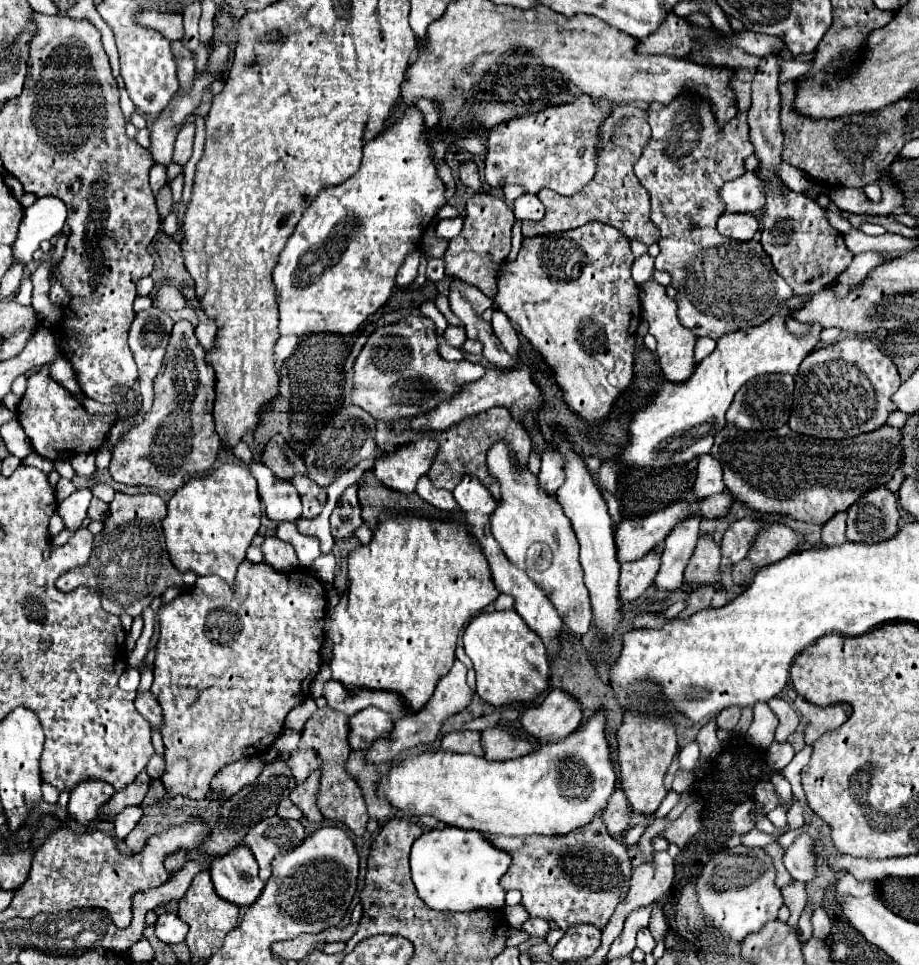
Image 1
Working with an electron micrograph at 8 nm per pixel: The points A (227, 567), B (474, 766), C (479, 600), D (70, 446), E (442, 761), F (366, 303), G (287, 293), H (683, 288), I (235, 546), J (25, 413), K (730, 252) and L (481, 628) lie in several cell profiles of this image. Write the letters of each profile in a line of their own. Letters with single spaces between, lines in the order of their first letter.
A I
B E
C
D J
F G
H K
L

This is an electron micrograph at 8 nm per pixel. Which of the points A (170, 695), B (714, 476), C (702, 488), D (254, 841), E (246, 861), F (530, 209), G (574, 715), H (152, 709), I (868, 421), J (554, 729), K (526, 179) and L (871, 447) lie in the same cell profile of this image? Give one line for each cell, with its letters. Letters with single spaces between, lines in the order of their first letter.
A
B C
D
E
F
G J
H
I
K
L

